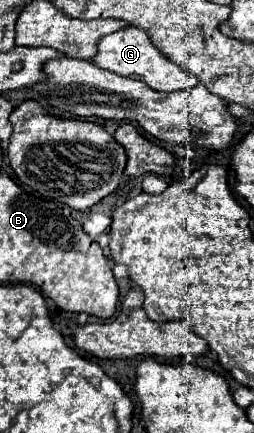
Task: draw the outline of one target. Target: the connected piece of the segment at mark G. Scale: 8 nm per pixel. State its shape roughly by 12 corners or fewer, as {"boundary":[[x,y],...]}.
{"boundary":[[140,27],[102,37],[92,61],[156,91],[200,83]]}

